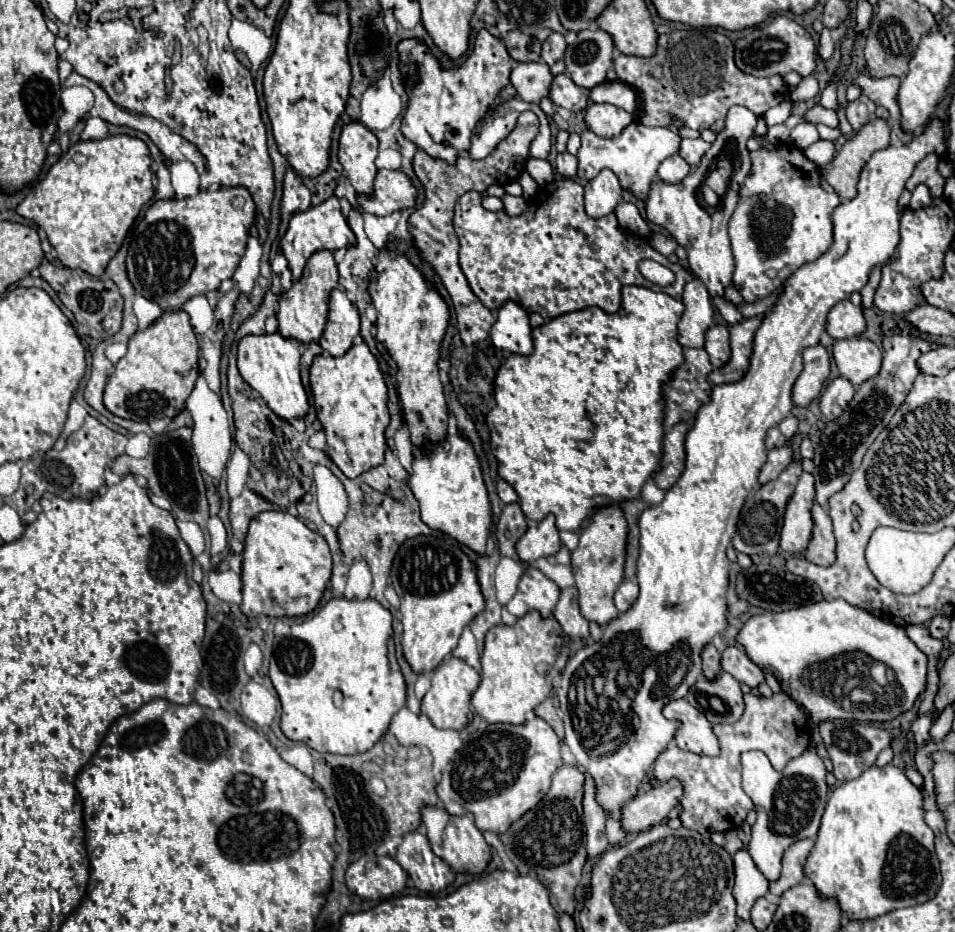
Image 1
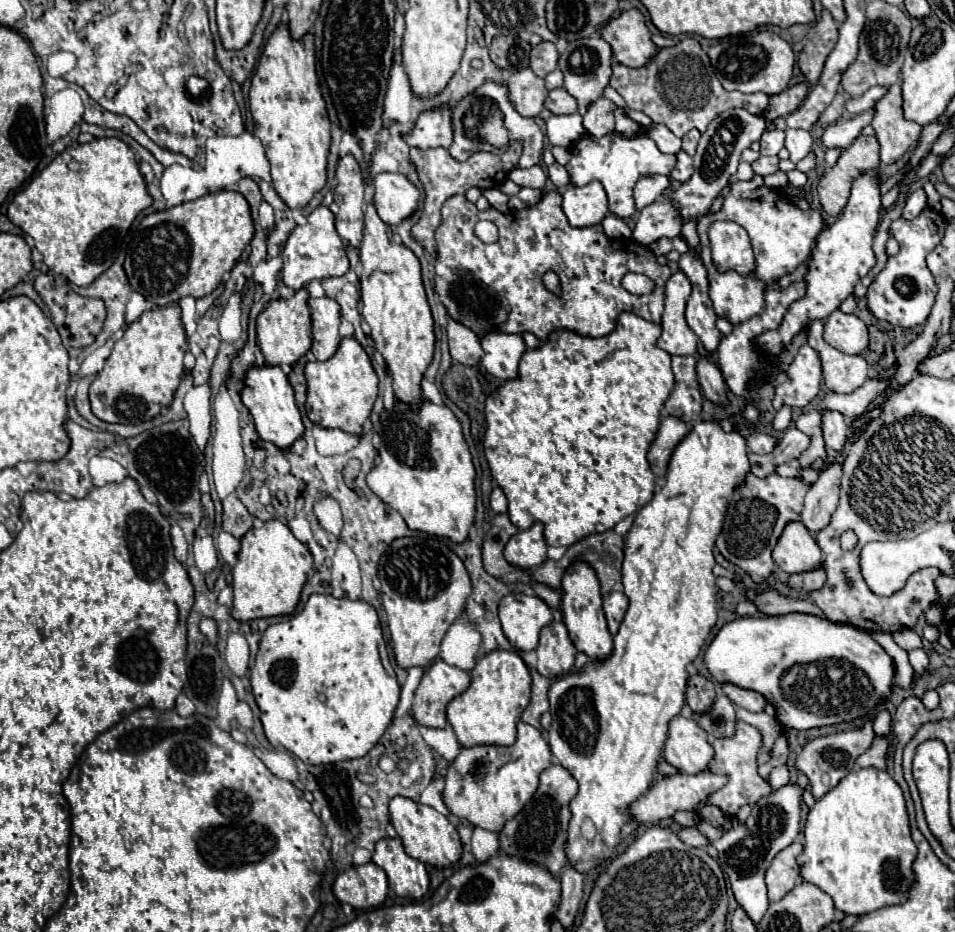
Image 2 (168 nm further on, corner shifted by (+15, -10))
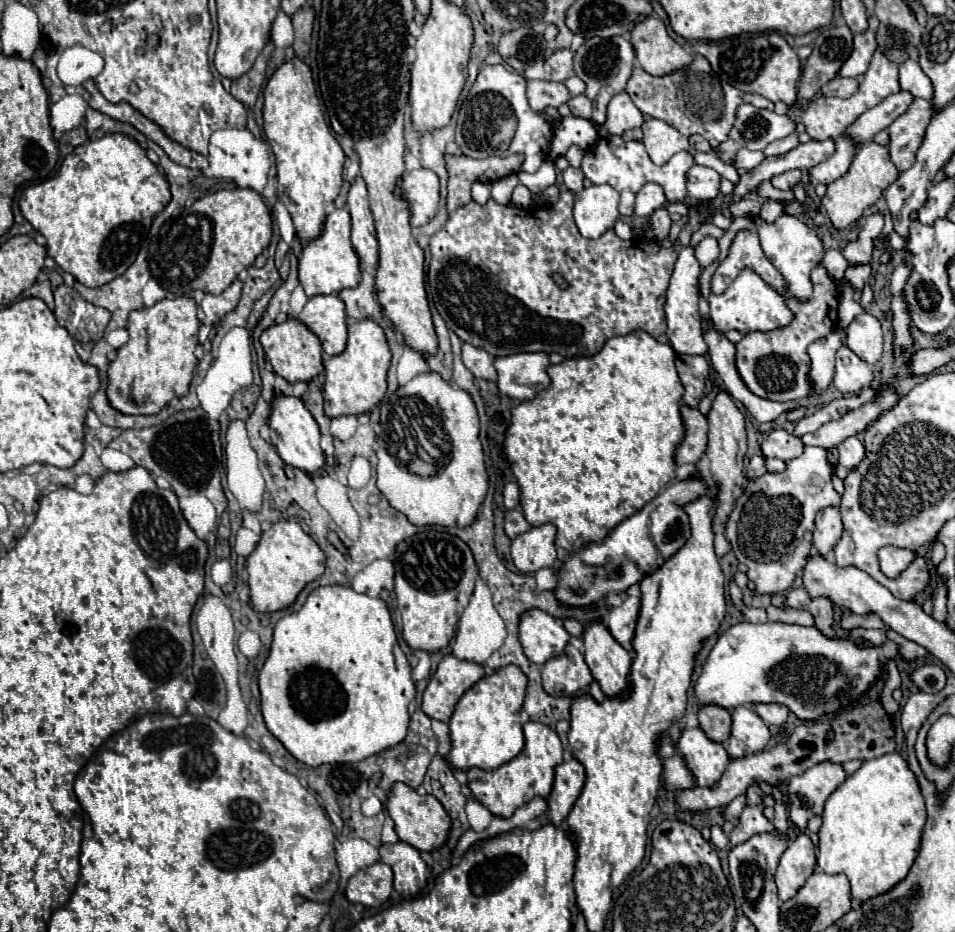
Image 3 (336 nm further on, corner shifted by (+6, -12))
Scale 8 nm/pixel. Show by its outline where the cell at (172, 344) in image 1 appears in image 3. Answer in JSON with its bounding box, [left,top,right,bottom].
[108,295,198,415]

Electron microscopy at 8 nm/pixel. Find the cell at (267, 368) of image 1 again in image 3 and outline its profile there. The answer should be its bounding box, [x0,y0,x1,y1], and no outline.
[270,397,326,473]

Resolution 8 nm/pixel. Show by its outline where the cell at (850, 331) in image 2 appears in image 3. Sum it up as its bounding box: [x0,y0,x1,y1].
[846,313,882,365]

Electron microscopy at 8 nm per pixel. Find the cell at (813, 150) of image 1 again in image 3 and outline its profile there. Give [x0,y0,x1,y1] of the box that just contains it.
[758,201,784,223]

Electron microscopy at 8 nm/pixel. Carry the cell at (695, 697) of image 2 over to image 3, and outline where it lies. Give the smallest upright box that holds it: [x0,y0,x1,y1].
[698,705,732,743]

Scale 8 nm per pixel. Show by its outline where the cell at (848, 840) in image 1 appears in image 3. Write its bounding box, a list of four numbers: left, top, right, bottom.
[818,753,924,901]

